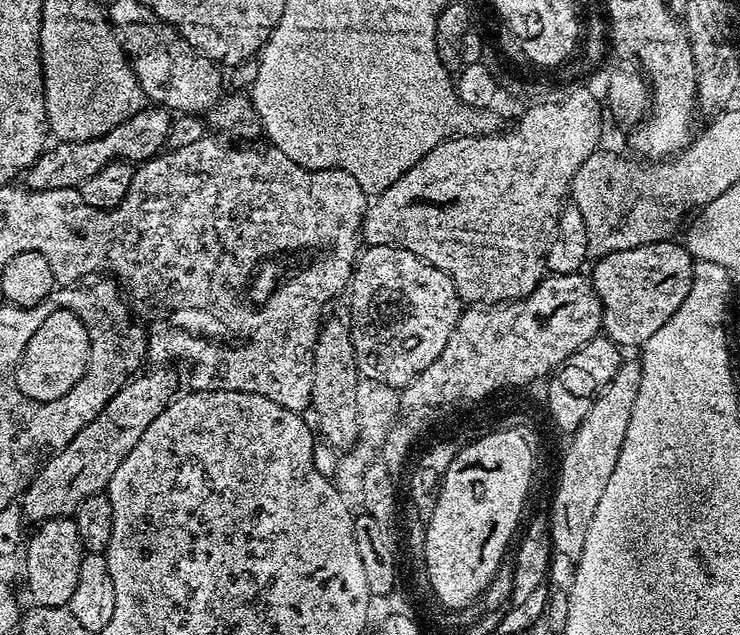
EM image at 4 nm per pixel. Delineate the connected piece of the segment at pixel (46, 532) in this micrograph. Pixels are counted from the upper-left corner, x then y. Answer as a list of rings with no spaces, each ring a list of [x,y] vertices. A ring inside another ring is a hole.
[[[56,517],[53,520],[37,523],[31,530],[32,537],[27,537],[24,554],[24,576],[28,579],[28,592],[32,595],[33,605],[54,606],[55,608],[67,608],[70,597],[74,595],[74,585],[78,582],[78,566],[82,566],[82,558],[85,551],[82,542],[78,538],[78,526],[75,519]]]

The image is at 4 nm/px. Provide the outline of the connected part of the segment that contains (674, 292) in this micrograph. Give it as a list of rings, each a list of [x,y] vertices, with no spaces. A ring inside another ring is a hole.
[[[672,238],[662,242],[650,242],[646,246],[634,246],[630,250],[618,250],[614,254],[599,257],[595,263],[592,272],[590,271],[590,279],[592,289],[598,294],[602,306],[602,332],[624,350],[636,350],[643,346],[660,327],[670,322],[674,310],[678,310],[686,294],[690,294],[694,257],[688,253],[683,243]]]

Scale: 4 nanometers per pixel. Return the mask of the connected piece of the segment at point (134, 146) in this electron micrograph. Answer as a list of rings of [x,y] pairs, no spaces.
[[[146,106],[138,114],[126,118],[114,130],[102,134],[98,138],[90,138],[82,142],[69,140],[56,140],[45,147],[44,153],[34,158],[31,166],[22,174],[23,187],[28,191],[34,190],[66,190],[79,189],[86,178],[96,174],[102,166],[115,160],[125,162],[143,162],[159,156],[168,143],[168,132],[174,119],[173,113],[167,108],[159,106]]]

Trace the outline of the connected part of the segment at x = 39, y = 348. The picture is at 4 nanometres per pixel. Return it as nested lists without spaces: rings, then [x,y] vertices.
[[[71,314],[47,316],[31,335],[23,357],[16,365],[15,384],[32,401],[54,401],[62,398],[84,377],[86,367],[84,323]]]

